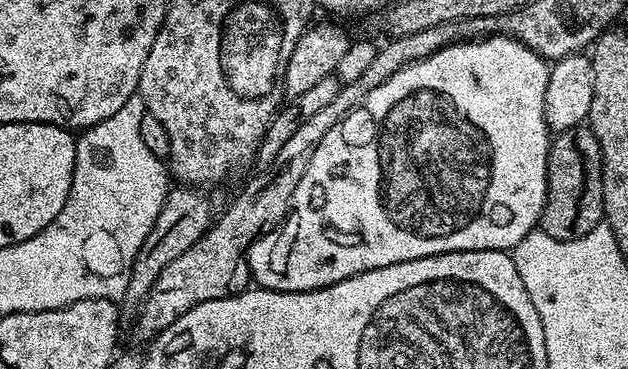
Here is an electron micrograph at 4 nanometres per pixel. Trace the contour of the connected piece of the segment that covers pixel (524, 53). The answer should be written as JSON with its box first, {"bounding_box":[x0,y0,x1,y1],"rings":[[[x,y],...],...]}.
{"bounding_box":[247,36,550,292],"rings":[[[487,36],[484,39],[469,40],[467,42],[453,43],[439,49],[436,53],[430,54],[425,60],[414,61],[413,64],[407,65],[398,70],[393,77],[387,78],[386,82],[378,86],[377,89],[371,90],[368,96],[352,112],[349,112],[343,120],[340,121],[333,129],[330,130],[324,138],[321,145],[314,151],[314,158],[310,161],[310,166],[306,169],[297,189],[294,190],[291,209],[284,221],[280,224],[276,237],[264,234],[259,239],[253,241],[247,252],[248,271],[251,279],[261,288],[268,288],[271,292],[312,292],[315,288],[325,288],[331,284],[342,282],[348,276],[357,276],[359,272],[369,272],[382,266],[390,266],[398,262],[407,260],[417,260],[427,256],[441,256],[443,252],[477,252],[478,250],[490,250],[491,252],[503,252],[511,250],[526,238],[540,223],[540,215],[544,209],[544,203],[548,200],[548,145],[550,143],[550,129],[546,122],[544,113],[544,95],[548,85],[548,73],[550,71],[549,61],[538,55],[534,50],[526,47],[522,41],[512,39],[509,36]]]}

